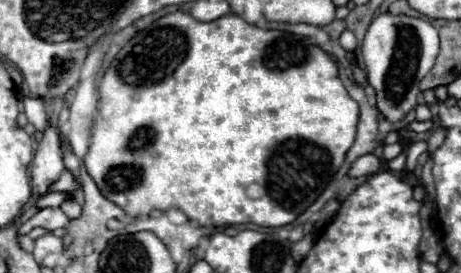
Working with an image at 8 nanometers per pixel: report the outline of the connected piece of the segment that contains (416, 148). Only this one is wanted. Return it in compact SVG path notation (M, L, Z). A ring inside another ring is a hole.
M427 140L421 142L413 142L407 150L407 170L413 170L417 166L417 156L421 156L423 152L427 152Z

